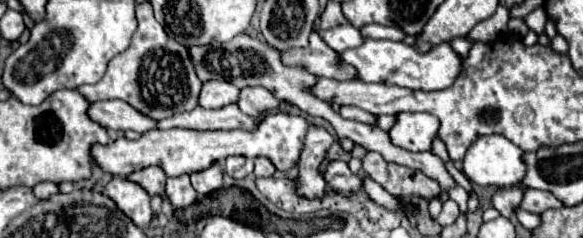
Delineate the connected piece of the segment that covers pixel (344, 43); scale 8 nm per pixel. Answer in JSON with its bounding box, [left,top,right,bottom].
[320,23,364,51]

